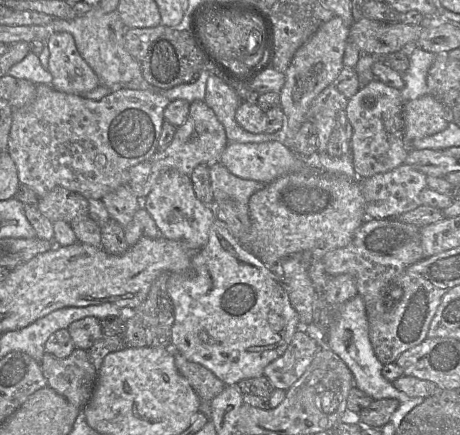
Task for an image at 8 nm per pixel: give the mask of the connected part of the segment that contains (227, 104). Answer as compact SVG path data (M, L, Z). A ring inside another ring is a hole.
M212 73L207 79L205 103L213 110L224 127L228 142L261 143L279 141L296 154L296 136L294 142L286 138L286 124L276 133L253 134L245 131L236 121L236 110L240 99L233 87Z

